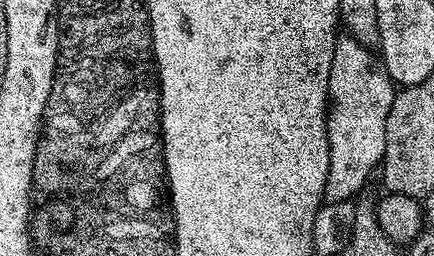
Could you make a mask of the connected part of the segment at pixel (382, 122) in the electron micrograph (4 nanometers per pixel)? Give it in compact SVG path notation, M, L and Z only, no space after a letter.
M351 36L337 37L328 85L330 172L326 172L324 189L327 201L353 201L368 177L375 170L377 173L386 152L386 116L390 116L390 104L394 104L397 93L388 69L373 47L364 46Z

